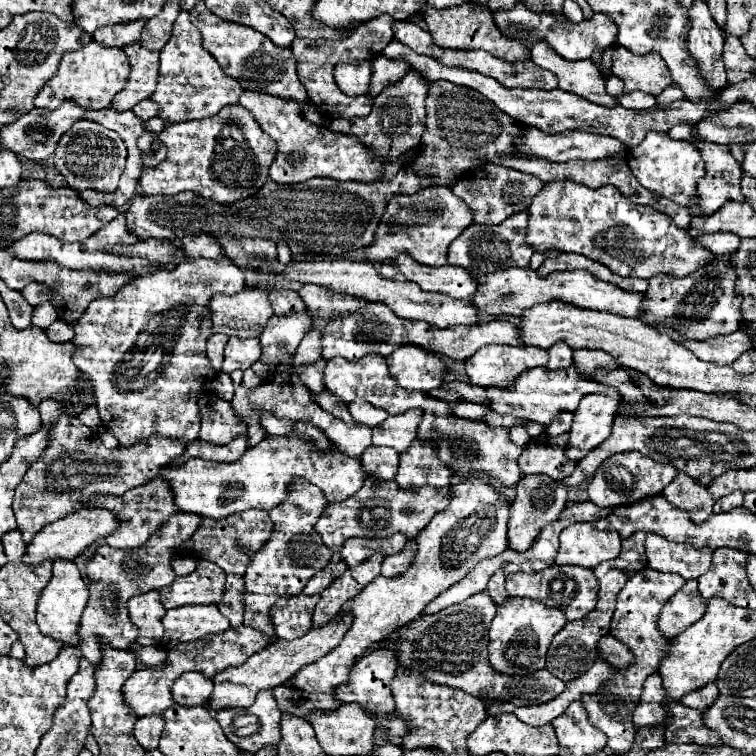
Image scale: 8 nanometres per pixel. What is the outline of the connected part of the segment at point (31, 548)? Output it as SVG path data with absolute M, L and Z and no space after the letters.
M83 508L77 512L71 512L69 516L55 520L51 524L47 524L45 528L41 528L35 538L27 544L25 554L23 554L23 564L41 564L45 560L73 560L75 556L79 556L87 546L91 546L93 542L109 536L111 532L115 532L119 528L119 522L115 520L115 516L109 510L103 508Z

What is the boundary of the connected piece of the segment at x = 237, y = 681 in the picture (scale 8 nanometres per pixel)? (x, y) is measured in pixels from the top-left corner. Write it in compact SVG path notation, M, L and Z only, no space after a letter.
M345 616L341 620L331 620L323 628L311 628L305 636L301 636L297 640L291 640L291 642L277 640L275 644L267 646L265 650L249 656L245 664L221 670L217 676L213 676L213 684L215 684L213 690L215 692L213 692L213 700L209 700L209 710L249 708L255 702L257 692L271 690L275 686L285 684L293 676L293 672L297 672L305 664L311 664L313 660L319 660L321 656L329 654L341 642L341 636L345 636L349 622L351 622L351 616Z

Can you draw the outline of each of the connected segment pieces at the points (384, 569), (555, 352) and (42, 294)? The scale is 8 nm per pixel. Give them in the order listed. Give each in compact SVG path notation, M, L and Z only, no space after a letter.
M411 540L405 544L403 552L399 552L395 556L387 556L383 560L383 566L381 566L381 576L391 578L391 576L401 576L401 572L407 572L409 564L413 562L415 552L417 552L417 542Z
M565 342L553 344L549 350L549 364L545 366L547 370L559 370L559 368L569 368L573 364L573 350Z
M29 284L23 292L23 298L31 304L31 306L37 306L37 304L43 304L43 302L49 302L51 300L51 290L45 288L45 284Z

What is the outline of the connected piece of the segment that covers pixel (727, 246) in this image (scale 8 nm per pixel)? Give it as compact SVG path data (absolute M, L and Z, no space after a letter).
M715 232L715 234L701 234L699 238L695 238L701 246L709 248L715 256L729 256L733 252L737 252L741 238L729 234L729 232Z

